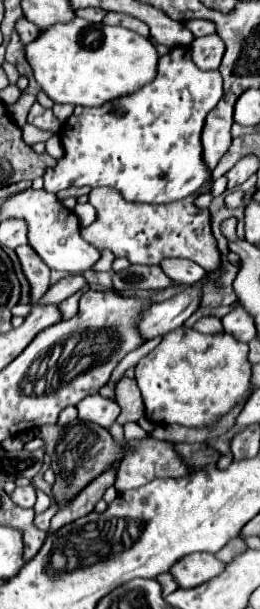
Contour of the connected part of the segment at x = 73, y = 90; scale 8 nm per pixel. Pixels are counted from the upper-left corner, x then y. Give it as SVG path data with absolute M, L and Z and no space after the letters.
M71 19L67 23L55 23L47 29L41 29L37 39L25 45L25 59L33 69L33 77L39 87L55 101L55 103L71 103L85 107L99 107L99 103L107 103L117 99L119 95L129 95L149 83L155 77L157 67L157 51L155 45L133 31L125 31L123 27L107 27L103 23L89 23L85 19Z

